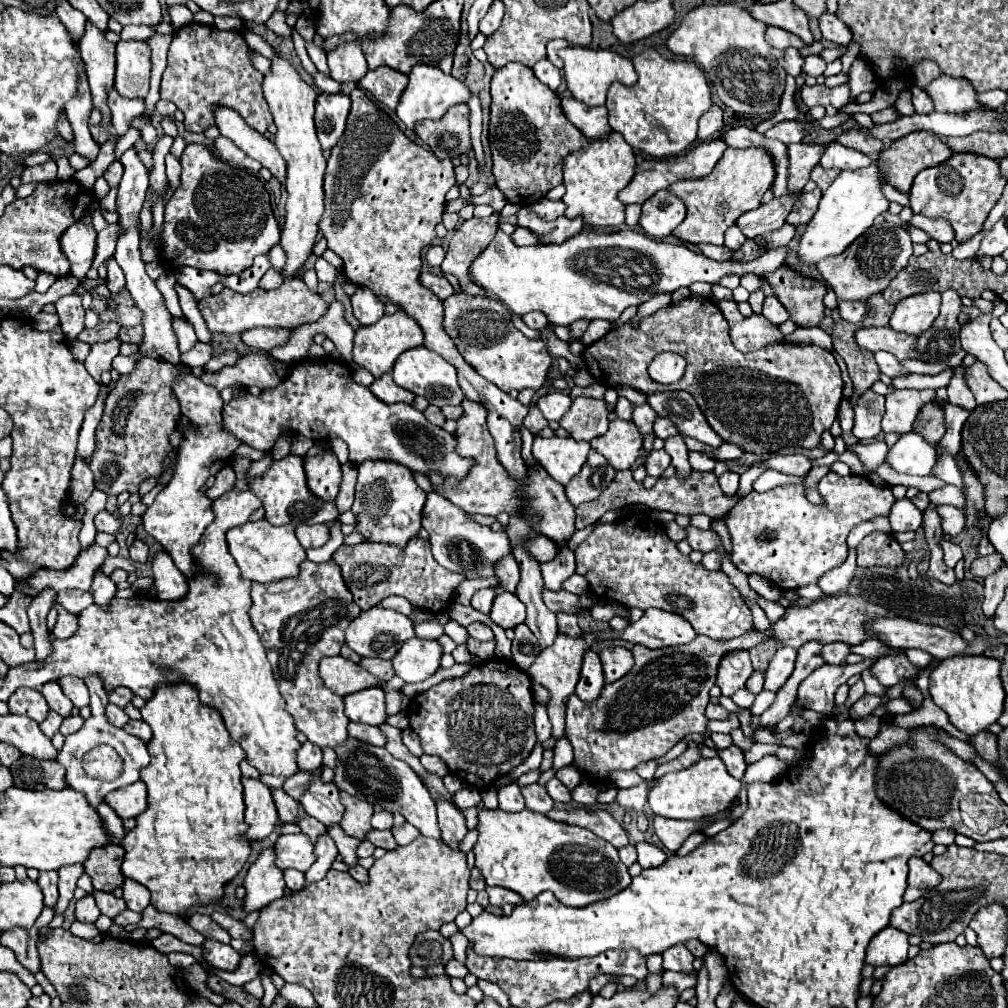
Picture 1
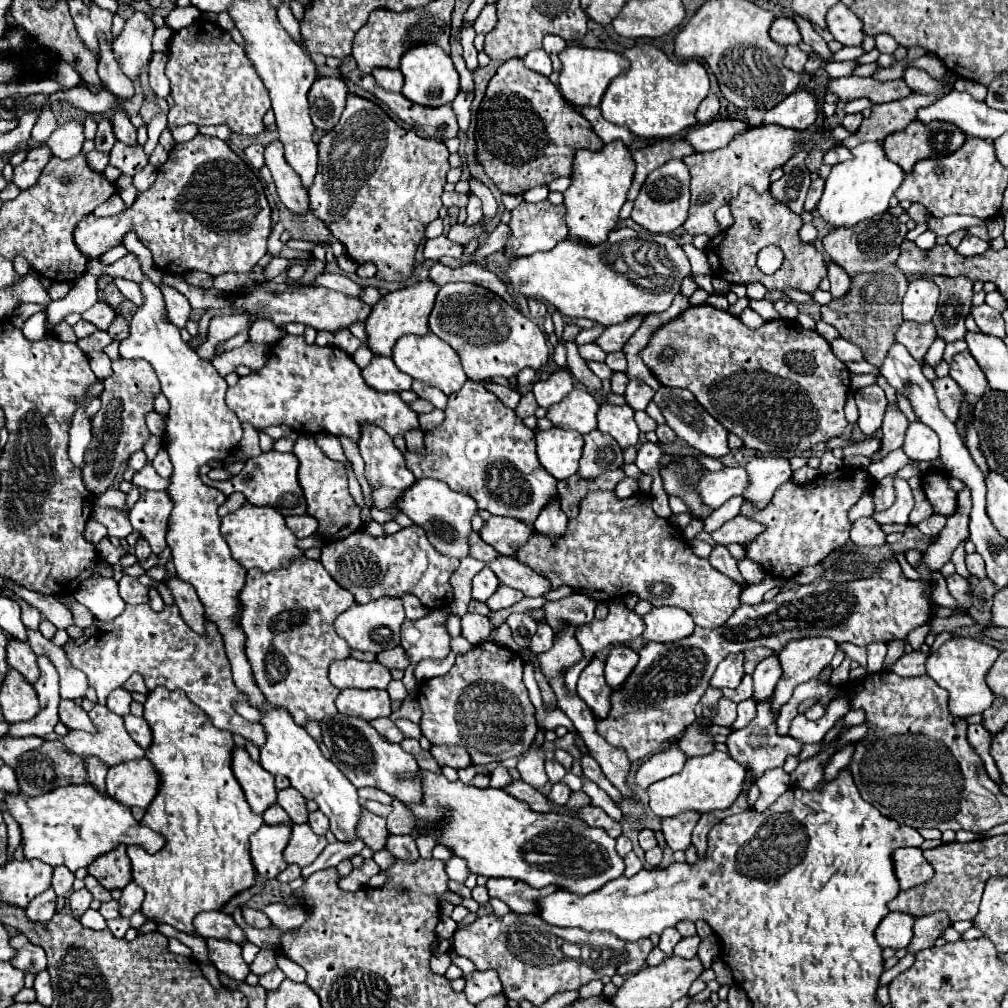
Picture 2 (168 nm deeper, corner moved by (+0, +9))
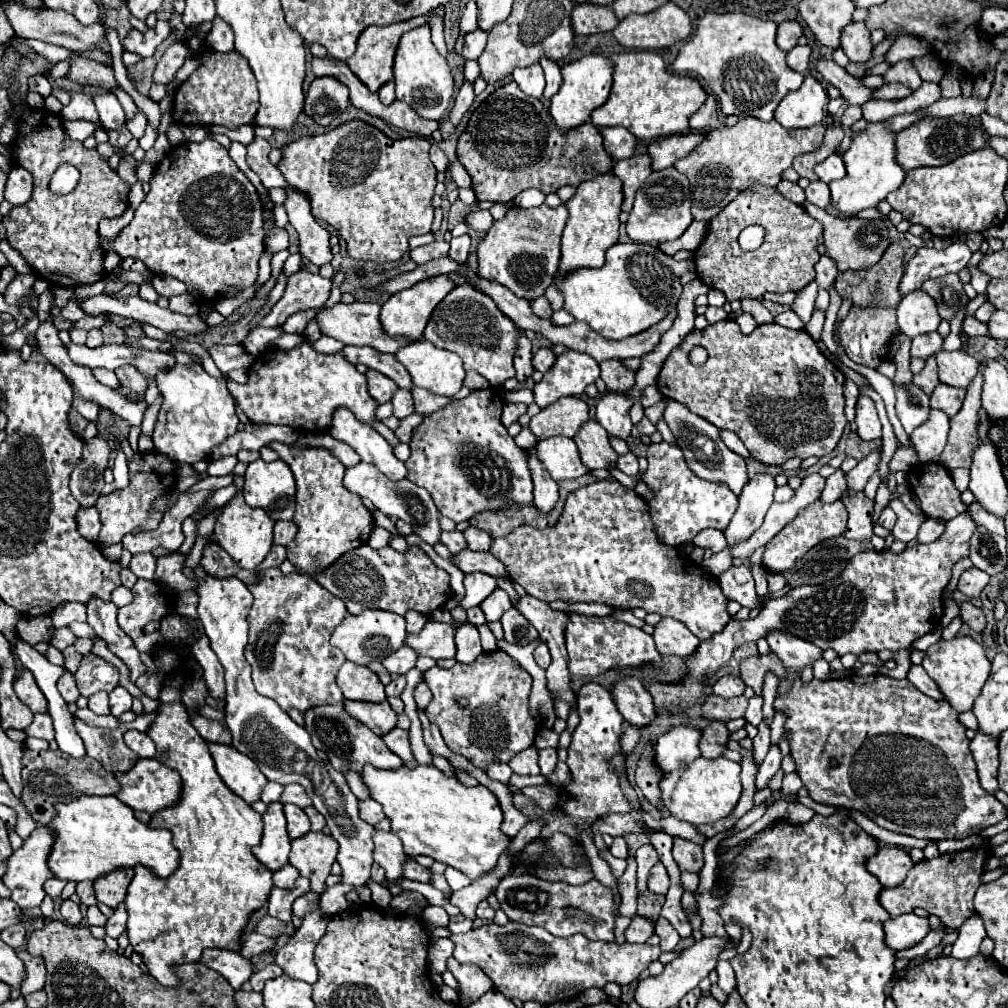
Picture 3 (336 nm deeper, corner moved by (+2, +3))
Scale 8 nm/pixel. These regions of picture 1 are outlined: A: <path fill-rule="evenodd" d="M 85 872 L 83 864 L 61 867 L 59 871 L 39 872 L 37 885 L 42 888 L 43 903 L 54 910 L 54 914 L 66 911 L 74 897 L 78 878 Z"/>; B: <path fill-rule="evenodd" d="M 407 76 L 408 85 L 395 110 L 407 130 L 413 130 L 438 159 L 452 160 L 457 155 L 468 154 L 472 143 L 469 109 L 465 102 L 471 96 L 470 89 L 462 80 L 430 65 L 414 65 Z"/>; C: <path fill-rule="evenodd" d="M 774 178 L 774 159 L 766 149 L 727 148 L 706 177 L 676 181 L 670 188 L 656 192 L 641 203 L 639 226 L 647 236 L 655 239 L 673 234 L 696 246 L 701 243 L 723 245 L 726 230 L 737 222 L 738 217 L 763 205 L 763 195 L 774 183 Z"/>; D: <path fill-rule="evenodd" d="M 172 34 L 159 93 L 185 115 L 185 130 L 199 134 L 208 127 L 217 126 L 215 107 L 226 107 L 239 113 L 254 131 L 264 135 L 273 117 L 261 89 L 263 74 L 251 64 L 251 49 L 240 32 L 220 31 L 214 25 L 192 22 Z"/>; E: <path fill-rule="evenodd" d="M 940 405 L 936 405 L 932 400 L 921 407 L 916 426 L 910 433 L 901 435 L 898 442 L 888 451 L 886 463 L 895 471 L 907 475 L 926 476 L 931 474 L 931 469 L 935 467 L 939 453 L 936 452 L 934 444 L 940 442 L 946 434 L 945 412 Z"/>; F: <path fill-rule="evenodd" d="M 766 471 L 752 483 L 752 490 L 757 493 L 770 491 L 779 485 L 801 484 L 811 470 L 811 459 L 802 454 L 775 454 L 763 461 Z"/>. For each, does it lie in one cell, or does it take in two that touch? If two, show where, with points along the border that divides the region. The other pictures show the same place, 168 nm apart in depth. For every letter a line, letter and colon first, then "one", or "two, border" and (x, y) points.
A: two, border (57, 872), (58, 896), (54, 910)
B: two, border (464, 103), (459, 102), (452, 105), (439, 118), (422, 120), (413, 129)
C: two, border (670, 188), (669, 190), (684, 204), (686, 210), (685, 216), (673, 229), (673, 233)
D: one
E: two, border (913, 431), (921, 434), (933, 446)
F: two, border (768, 470), (773, 469), (784, 474), (804, 476)

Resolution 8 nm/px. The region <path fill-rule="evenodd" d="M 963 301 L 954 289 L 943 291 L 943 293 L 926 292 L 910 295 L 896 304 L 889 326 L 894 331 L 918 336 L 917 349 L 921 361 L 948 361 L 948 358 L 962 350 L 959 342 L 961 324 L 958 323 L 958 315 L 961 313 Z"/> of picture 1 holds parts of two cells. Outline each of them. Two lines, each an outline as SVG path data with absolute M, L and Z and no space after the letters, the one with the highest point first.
M954 289L941 293L941 309L938 317L926 332L917 339L917 349L921 361L945 362L962 350L959 342L958 323L963 299Z
M926 292L910 295L896 304L889 326L894 331L920 336L930 329L940 309L941 293Z

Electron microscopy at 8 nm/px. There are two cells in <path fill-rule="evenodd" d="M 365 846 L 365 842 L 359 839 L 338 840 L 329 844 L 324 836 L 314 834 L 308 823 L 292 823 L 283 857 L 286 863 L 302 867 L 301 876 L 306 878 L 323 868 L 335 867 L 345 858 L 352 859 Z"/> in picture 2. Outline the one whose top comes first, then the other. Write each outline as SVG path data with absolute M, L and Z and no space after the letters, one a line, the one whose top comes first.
M292 823L290 839L283 850L283 857L286 863L298 864L304 868L310 866L328 844L324 836L317 836L312 832L308 823Z
M359 839L338 840L328 844L310 866L302 868L301 876L306 878L323 868L335 867L341 860L352 859L355 854L360 854L365 846L365 842Z

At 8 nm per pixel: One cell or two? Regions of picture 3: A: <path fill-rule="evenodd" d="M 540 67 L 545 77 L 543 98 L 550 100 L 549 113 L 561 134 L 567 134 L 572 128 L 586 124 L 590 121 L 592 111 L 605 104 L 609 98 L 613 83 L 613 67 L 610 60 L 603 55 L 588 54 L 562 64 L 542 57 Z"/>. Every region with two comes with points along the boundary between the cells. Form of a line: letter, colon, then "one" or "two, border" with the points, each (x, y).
A: two, border (561, 64), (559, 88), (549, 99)

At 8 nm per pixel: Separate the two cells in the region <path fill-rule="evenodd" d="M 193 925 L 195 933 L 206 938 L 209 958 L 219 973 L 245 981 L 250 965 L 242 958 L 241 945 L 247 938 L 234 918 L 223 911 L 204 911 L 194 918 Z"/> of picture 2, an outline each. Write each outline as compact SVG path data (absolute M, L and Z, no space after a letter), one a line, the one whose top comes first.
M213 910L198 913L193 920L193 925L195 933L202 938L228 939L239 945L247 940L234 918L223 911Z
M207 938L209 958L219 973L226 974L237 982L245 981L250 965L242 958L242 947L228 939Z

